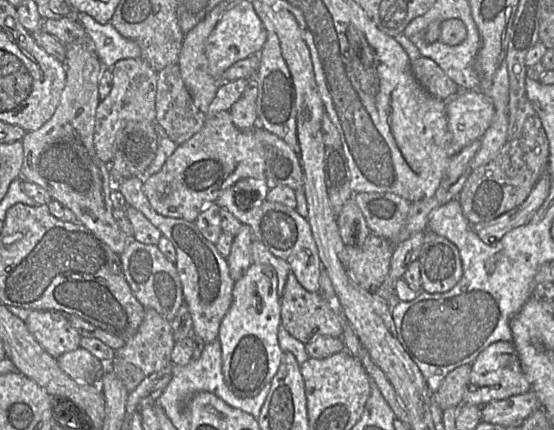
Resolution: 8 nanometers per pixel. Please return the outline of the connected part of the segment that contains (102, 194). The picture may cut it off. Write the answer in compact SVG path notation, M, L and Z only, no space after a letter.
M72 43L66 45L66 56L63 61L63 65L66 70L66 83L63 88L63 91L61 93L59 104L53 114L53 116L38 130L36 131L29 131L27 132L24 137L21 139L21 142L23 144L23 151L24 151L24 157L23 157L23 164L21 167L21 179L23 181L29 181L32 183L35 183L42 187L44 190L46 190L51 198L55 201L58 201L62 203L64 206L69 208L76 216L76 221L85 225L89 230L91 230L95 235L97 235L103 242L105 242L111 250L114 251L117 255L120 255L123 250L125 249L127 243L132 239L129 238L125 233L121 231L118 224L116 223L114 217L113 217L113 205L110 199L110 193L112 190L117 190L117 184L113 181L111 178L110 172L109 172L109 164L101 161L94 149L94 131L95 131L95 114L97 107L100 103L99 98L99 91L98 91L98 85L100 76L102 74L102 71L104 70L104 67L95 51L92 49L88 49L86 44L78 44L78 43Z

